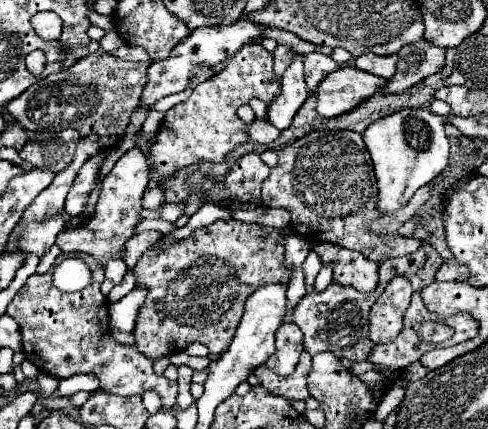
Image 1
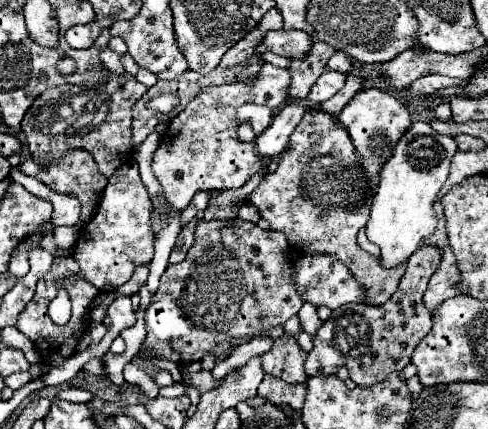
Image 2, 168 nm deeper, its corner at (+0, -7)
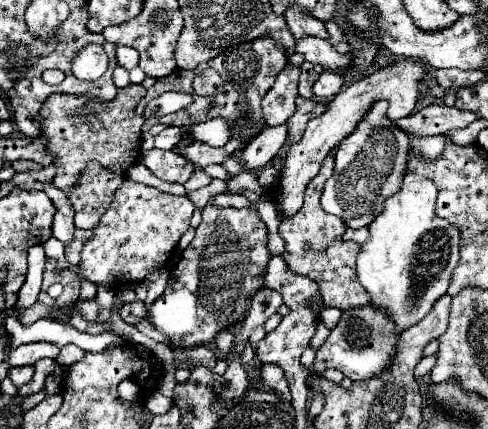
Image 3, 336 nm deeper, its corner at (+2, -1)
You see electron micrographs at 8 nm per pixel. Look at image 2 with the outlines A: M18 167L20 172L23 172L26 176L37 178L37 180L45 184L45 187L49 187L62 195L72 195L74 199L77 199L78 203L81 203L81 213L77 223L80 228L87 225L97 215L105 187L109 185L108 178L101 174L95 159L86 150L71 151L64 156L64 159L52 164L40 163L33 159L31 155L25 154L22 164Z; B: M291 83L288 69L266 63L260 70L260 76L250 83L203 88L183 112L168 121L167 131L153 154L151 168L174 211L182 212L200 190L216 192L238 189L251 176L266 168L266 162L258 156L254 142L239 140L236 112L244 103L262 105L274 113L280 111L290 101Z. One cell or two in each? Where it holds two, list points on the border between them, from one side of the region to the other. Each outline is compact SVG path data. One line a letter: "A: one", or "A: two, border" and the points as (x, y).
A: one
B: one

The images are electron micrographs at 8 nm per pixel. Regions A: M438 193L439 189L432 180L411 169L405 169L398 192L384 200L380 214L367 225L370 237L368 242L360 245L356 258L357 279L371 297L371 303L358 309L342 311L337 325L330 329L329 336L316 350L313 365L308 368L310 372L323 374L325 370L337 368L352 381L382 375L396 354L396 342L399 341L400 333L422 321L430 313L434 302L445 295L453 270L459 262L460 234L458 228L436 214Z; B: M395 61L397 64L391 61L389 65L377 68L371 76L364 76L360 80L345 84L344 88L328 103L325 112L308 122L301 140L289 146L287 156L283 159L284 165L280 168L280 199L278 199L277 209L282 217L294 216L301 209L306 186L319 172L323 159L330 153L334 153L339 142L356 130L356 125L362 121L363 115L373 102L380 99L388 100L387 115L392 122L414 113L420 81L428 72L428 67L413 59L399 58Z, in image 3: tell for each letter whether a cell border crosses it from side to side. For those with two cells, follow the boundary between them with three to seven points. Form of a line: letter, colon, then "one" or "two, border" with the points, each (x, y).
A: two, border (370, 304), (382, 308), (390, 316), (395, 329), (399, 333)
B: one

